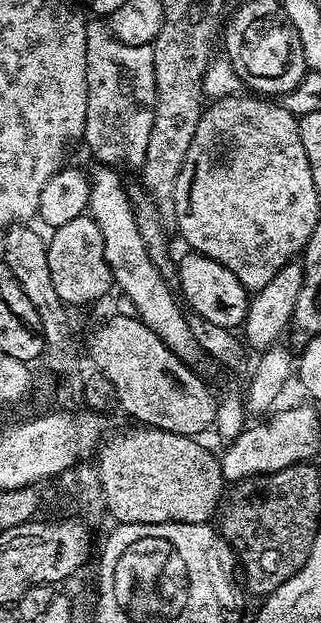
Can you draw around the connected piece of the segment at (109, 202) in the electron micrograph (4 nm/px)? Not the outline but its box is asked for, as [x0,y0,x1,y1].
[88,165,198,359]

